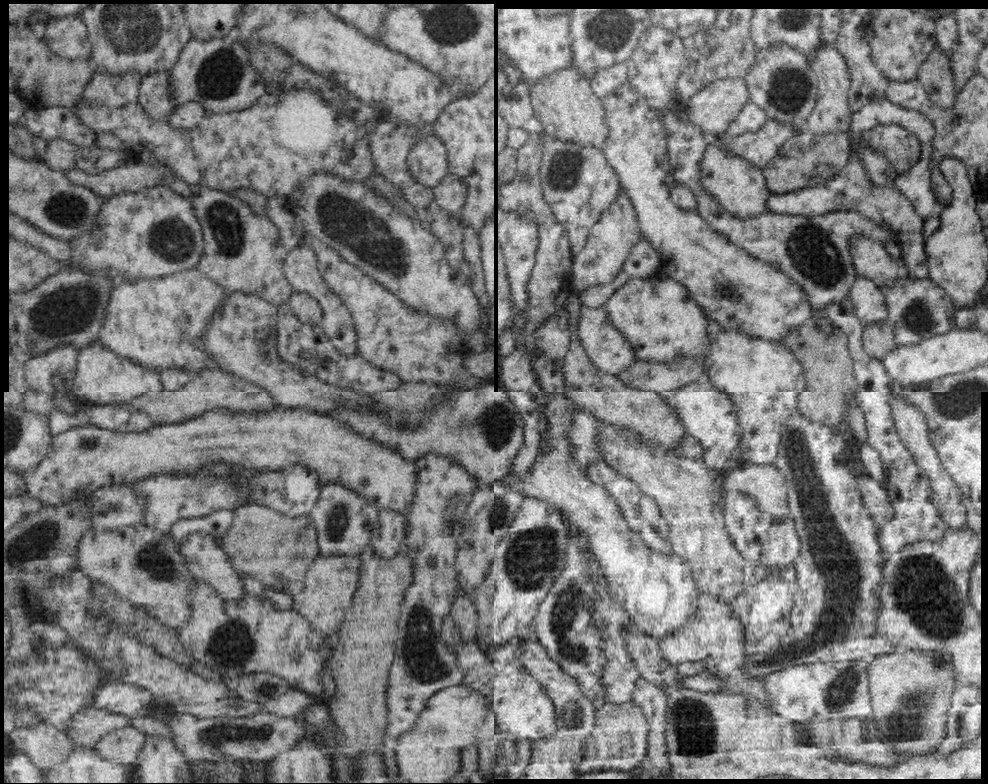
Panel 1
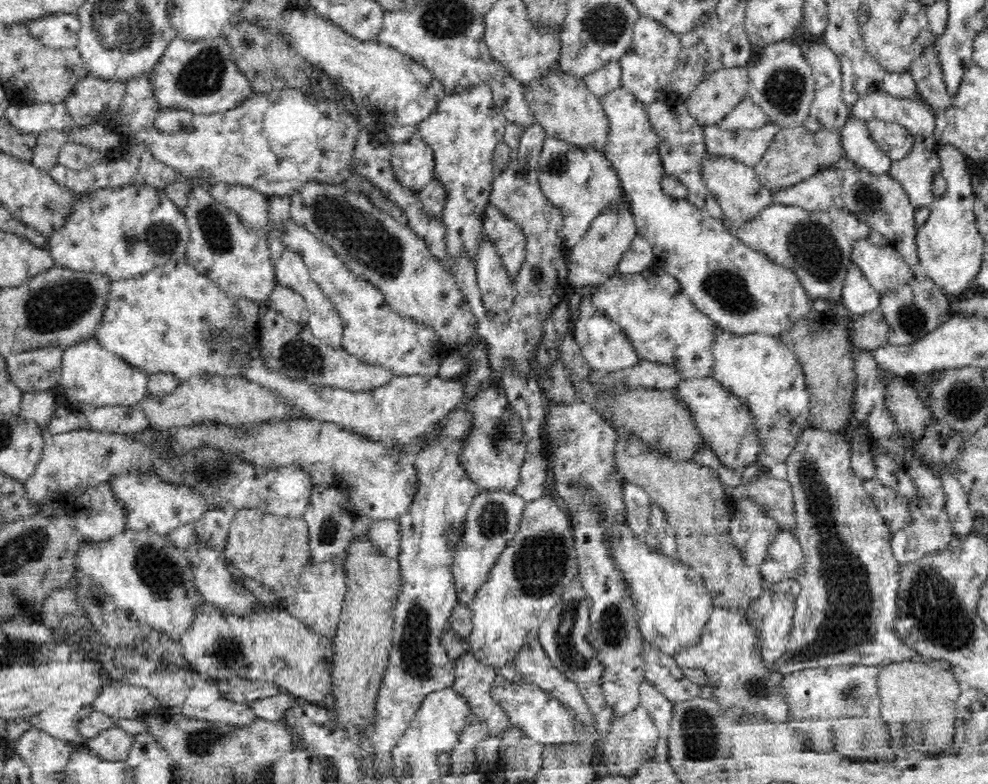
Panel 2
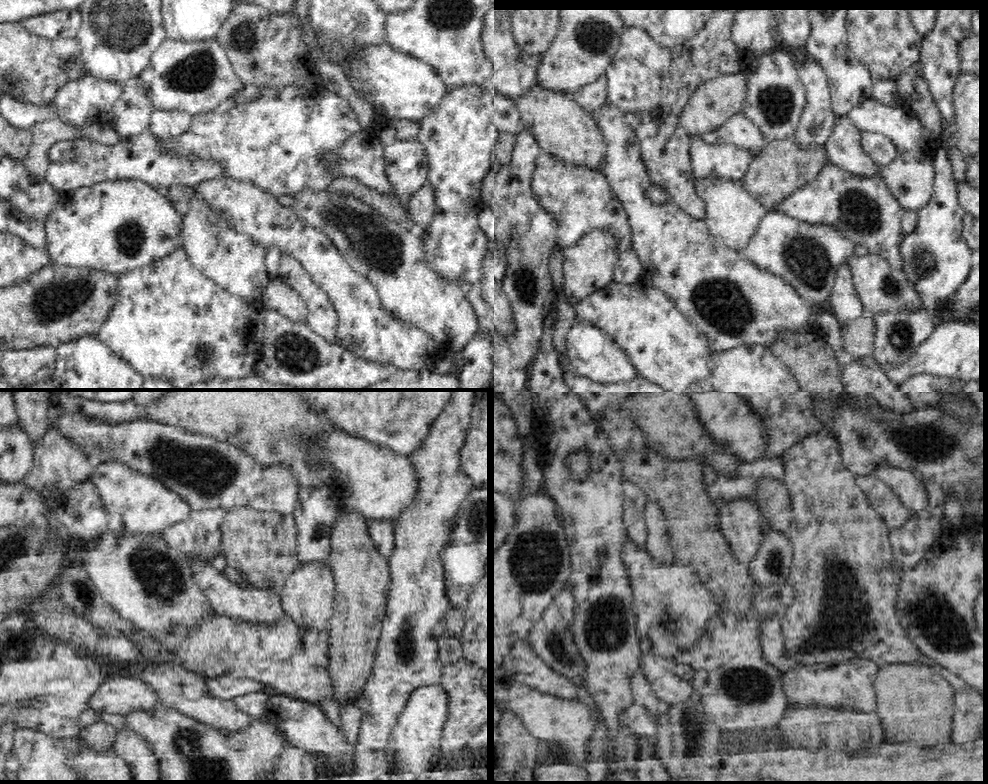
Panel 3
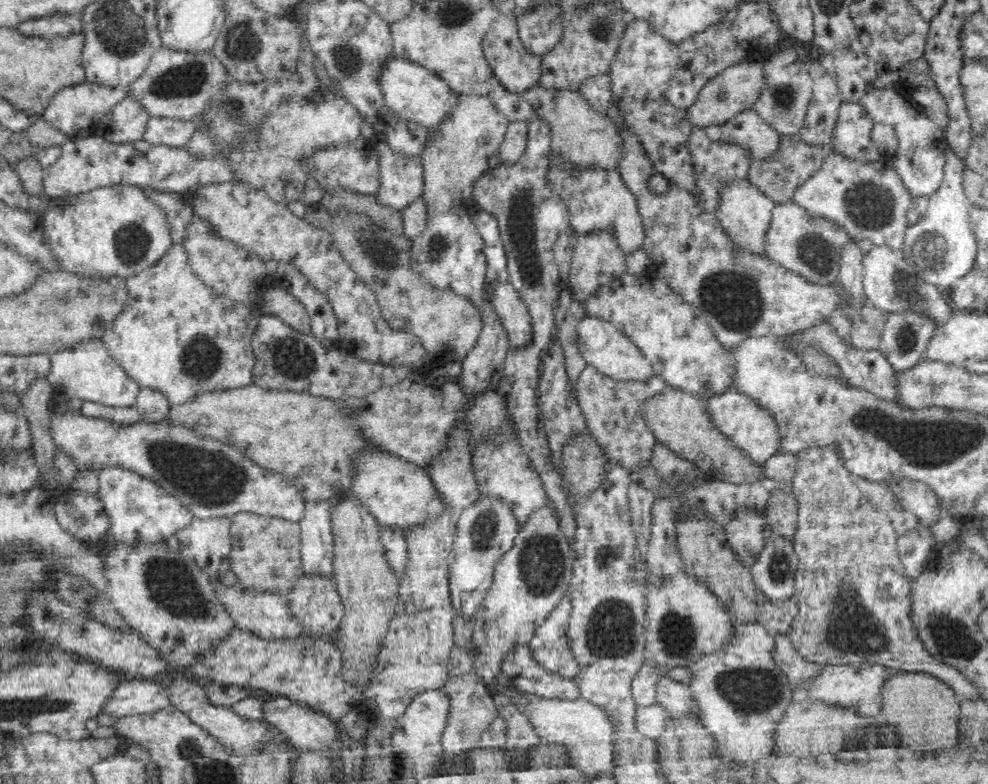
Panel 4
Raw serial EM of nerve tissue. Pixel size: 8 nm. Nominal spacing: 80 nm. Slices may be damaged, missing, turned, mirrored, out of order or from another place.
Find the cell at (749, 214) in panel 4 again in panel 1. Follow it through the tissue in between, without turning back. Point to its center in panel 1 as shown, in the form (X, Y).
(735, 183)

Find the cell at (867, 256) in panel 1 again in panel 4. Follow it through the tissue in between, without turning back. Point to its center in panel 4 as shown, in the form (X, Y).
(892, 285)

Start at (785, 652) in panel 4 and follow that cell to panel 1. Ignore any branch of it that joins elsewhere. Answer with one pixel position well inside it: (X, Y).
(764, 610)

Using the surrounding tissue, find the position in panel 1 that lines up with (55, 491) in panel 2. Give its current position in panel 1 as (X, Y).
(59, 489)

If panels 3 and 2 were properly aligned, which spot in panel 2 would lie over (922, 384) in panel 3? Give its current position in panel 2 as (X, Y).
(931, 375)

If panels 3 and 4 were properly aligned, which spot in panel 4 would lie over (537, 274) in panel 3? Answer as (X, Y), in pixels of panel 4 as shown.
(546, 265)

